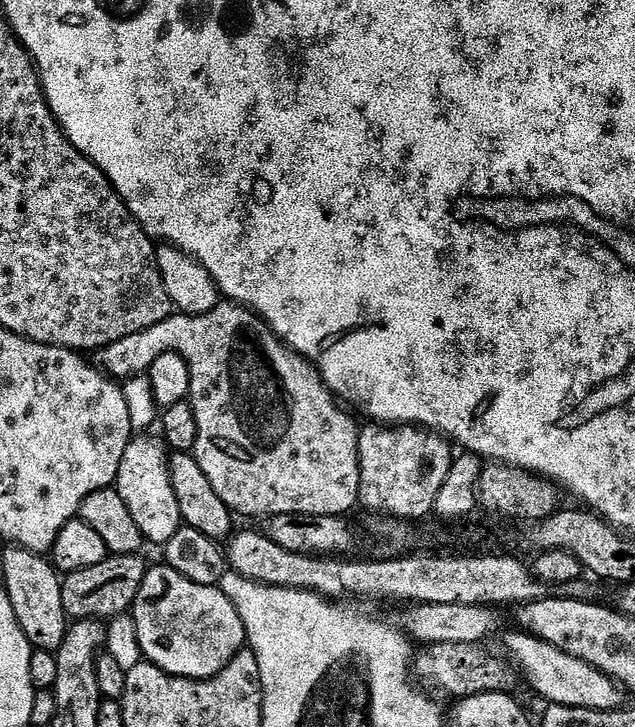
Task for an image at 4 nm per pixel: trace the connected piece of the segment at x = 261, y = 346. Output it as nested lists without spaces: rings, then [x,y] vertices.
[[[222,302],[210,314],[205,316],[185,316],[183,314],[173,314],[167,320],[158,322],[138,334],[130,334],[118,342],[108,344],[95,353],[95,363],[109,377],[117,381],[125,382],[131,376],[143,377],[152,369],[152,363],[162,354],[167,352],[177,352],[178,355],[188,364],[188,369],[192,372],[191,399],[194,401],[196,409],[196,421],[198,422],[198,442],[194,453],[198,466],[202,466],[202,472],[206,478],[210,478],[210,484],[226,502],[226,506],[231,508],[233,513],[244,516],[261,516],[267,518],[278,514],[318,514],[319,516],[348,516],[352,507],[360,504],[360,454],[358,452],[358,442],[360,441],[360,428],[355,424],[338,403],[337,397],[331,388],[324,383],[324,377],[320,375],[320,369],[311,360],[304,359],[299,352],[293,352],[265,321],[261,320],[251,308],[246,308],[242,304],[235,302]]]

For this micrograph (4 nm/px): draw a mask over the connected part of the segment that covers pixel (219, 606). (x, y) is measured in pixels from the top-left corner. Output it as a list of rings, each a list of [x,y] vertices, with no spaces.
[[[167,566],[149,569],[139,598],[130,609],[130,615],[136,619],[138,640],[144,651],[143,659],[149,664],[158,665],[172,676],[184,676],[187,680],[211,680],[246,648],[244,622],[230,598],[226,598],[219,587],[190,582],[190,578]]]

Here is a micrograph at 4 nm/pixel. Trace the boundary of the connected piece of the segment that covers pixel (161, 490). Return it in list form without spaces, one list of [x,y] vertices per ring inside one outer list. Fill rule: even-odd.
[[[140,435],[131,440],[114,485],[126,506],[130,506],[130,514],[134,514],[134,522],[138,522],[138,530],[142,530],[145,541],[157,546],[168,544],[182,527],[178,498],[172,485],[170,460],[167,455],[164,457],[165,445],[160,444]]]

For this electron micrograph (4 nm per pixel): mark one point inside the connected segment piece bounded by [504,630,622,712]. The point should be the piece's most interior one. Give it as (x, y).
(559, 679)

